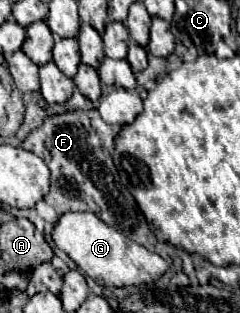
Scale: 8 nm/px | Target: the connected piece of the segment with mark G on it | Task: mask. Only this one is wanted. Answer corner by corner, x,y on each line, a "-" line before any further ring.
65,213
53,229
53,241
63,249
89,277
103,287
125,287
153,283
169,269
169,263
157,253
147,251
143,245
131,241
117,229
105,225
93,213

